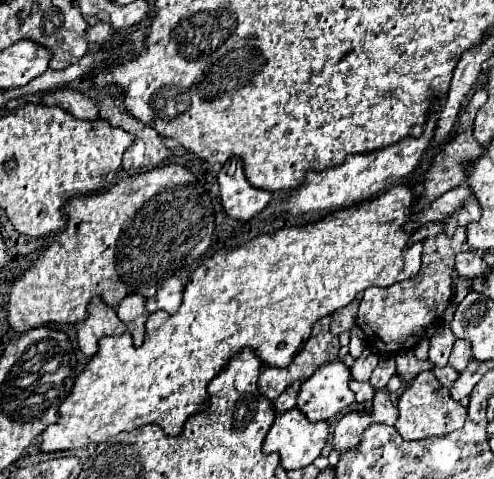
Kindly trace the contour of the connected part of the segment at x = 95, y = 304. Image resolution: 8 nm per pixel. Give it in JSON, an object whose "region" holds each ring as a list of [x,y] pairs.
{"region":[[[93,297],[89,301],[89,317],[79,325],[77,341],[79,349],[93,357],[99,349],[99,339],[109,335],[123,335],[127,331],[127,325],[117,317],[117,313],[101,299]]]}

